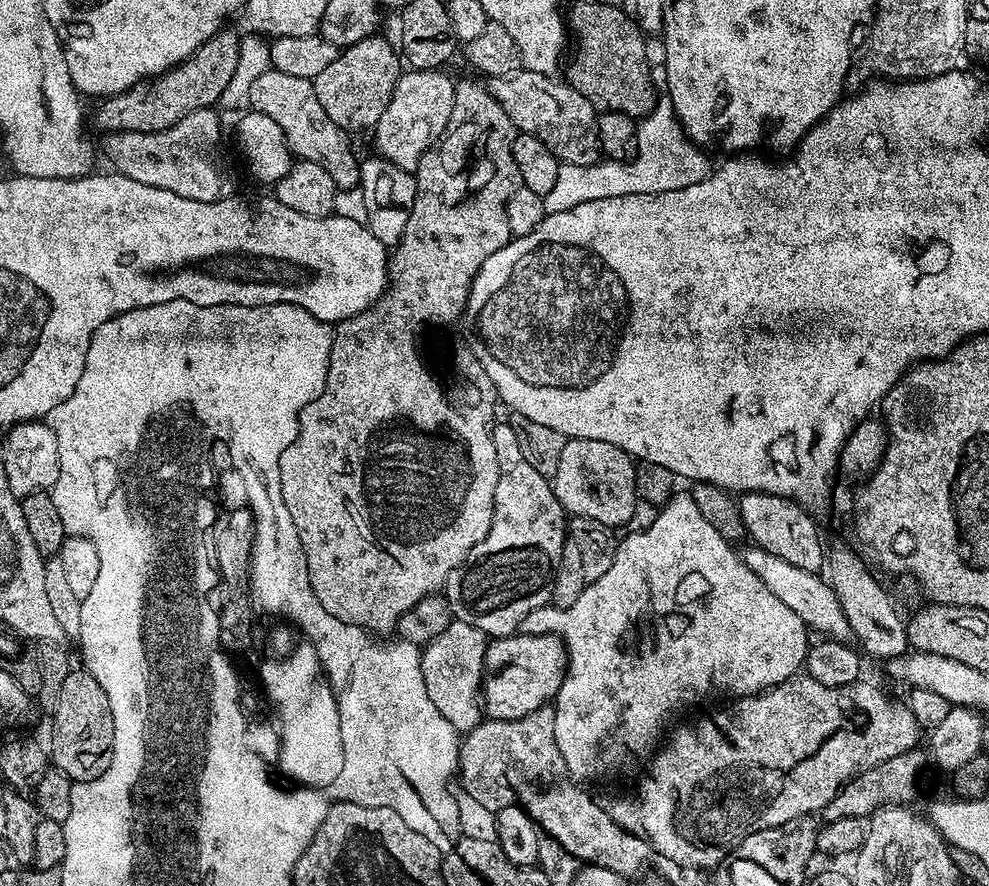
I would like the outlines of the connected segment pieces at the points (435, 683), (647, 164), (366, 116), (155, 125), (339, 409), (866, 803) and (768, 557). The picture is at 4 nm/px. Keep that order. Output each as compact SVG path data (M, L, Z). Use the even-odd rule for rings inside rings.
M453 619L438 638L423 645L420 654L422 682L430 702L438 706L438 714L461 734L474 730L482 722L482 685L484 683L484 655L490 643L482 630L470 622Z
M667 94L661 95L652 115L639 121L638 151L635 155L625 161L604 158L586 166L561 163L558 182L554 182L554 190L544 197L545 209L548 212L561 212L598 198L618 198L622 194L658 194L666 190L682 190L682 186L694 186L694 182L702 182L710 174L707 158L695 147L699 148L684 133L671 98Z
M383 34L362 38L349 48L337 51L334 62L312 81L322 110L326 110L332 121L345 132L355 134L363 128L375 129L378 118L382 118L382 110L386 110L394 86L402 75L402 60L394 44L393 48Z
M221 30L213 34L205 44L198 46L190 58L186 58L176 67L168 69L160 76L154 76L141 80L133 88L127 88L125 92L119 92L113 96L103 97L96 108L96 124L101 128L101 133L114 132L161 132L186 118L186 114L194 114L194 110L202 110L219 105L222 92L230 83L230 78L237 69L239 58L239 46L242 39L241 33Z
M457 79L455 85L454 110L450 110L448 129L446 129L443 136L428 149L427 154L420 159L420 165L416 167L414 173L416 177L414 210L410 210L410 222L406 222L406 230L402 234L402 238L391 249L387 267L387 289L384 295L366 310L362 310L349 320L339 321L339 323L335 325L332 333L332 349L330 350L330 362L328 363L328 373L326 374L324 391L301 410L300 432L296 435L296 440L290 446L286 446L286 450L280 452L279 458L282 498L284 499L286 510L290 510L290 518L294 518L294 526L298 526L298 538L302 542L302 550L306 554L306 566L310 574L310 586L314 586L314 594L318 594L318 602L322 602L322 606L326 606L326 610L330 610L330 614L334 614L334 618L338 618L347 624L353 624L354 626L363 628L364 631L369 634L381 634L380 632L391 633L393 629L395 629L398 618L402 618L402 614L406 614L406 610L410 610L410 606L422 602L422 598L439 593L447 582L450 573L464 561L466 554L470 554L470 550L474 546L478 546L478 542L482 542L482 538L486 538L486 534L490 530L490 522L492 521L494 486L498 482L498 458L494 454L494 438L492 437L493 427L498 420L498 417L496 417L496 404L498 405L496 387L490 382L486 370L482 370L482 366L476 361L476 356L473 354L471 348L467 346L452 348L452 323L454 323L455 320L459 321L461 317L463 317L464 307L468 305L468 295L472 289L472 283L478 274L478 270L486 262L486 258L490 258L490 254L494 254L498 250L505 248L505 246L508 245L508 241L513 239L512 231L510 230L510 222L506 222L506 202L510 198L510 194L514 194L514 190L518 190L522 186L520 175L518 174L518 162L514 162L514 154L512 153L514 138L518 135L518 129L514 126L514 122L510 122L510 114L506 114L506 110L502 110L502 102L498 102L498 98L494 98L494 94L490 94L487 83L480 81L479 84L476 80Z
M917 746L906 750L906 754L898 754L894 758L886 758L886 762L878 762L870 770L860 772L852 780L847 780L836 792L834 798L824 807L822 813L825 821L838 818L871 818L879 808L887 808L889 804L901 806L911 805L912 799L920 792L924 784L924 775L930 769L930 757L923 747Z
M748 546L742 552L742 559L751 572L758 574L766 590L770 590L770 594L774 594L785 606L790 606L790 610L794 610L794 614L798 614L798 618L802 618L802 622L813 633L821 632L824 638L832 642L848 642L853 639L852 628L846 622L846 614L838 602L836 591L823 575L798 570L798 566L790 566L790 562L786 562L781 556L755 546Z

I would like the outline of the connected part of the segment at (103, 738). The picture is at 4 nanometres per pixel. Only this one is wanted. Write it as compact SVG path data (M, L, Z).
M73 670L66 674L66 683L62 686L56 711L51 713L52 748L50 744L50 760L60 772L75 783L90 782L102 774L110 766L112 743L114 742L114 718L110 714L110 698L102 686L98 686L98 678L94 678L87 670Z

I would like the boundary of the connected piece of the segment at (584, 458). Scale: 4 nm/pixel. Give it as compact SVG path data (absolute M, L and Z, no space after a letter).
M565 439L562 458L550 483L565 513L585 516L594 522L616 530L627 526L638 501L636 495L637 465L633 457L610 442Z

